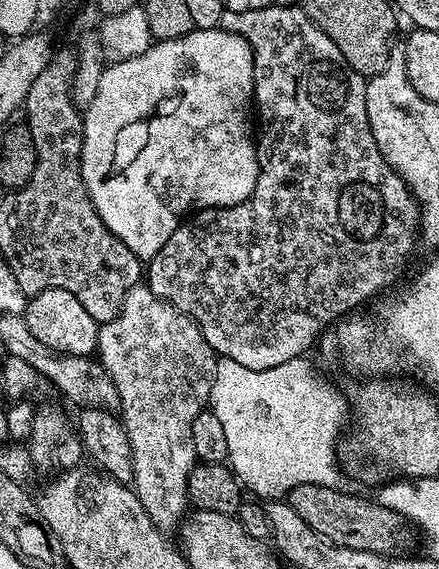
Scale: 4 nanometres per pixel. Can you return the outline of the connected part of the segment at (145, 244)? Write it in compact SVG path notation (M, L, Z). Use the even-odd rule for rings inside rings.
M195 28L187 36L172 38L166 42L158 41L150 46L147 52L131 60L106 65L102 69L99 88L83 110L85 127L81 141L81 178L103 224L107 224L109 231L119 240L123 240L123 244L127 244L127 248L131 248L131 252L135 252L137 258L142 260L154 258L159 248L163 248L163 244L171 240L171 236L190 212L198 208L234 206L253 195L257 178L263 173L263 166L259 161L259 146L257 150L256 144L253 143L253 126L249 123L249 105L251 108L254 102L253 49L249 47L249 41L240 38L238 34L233 34L227 28L215 30Z

